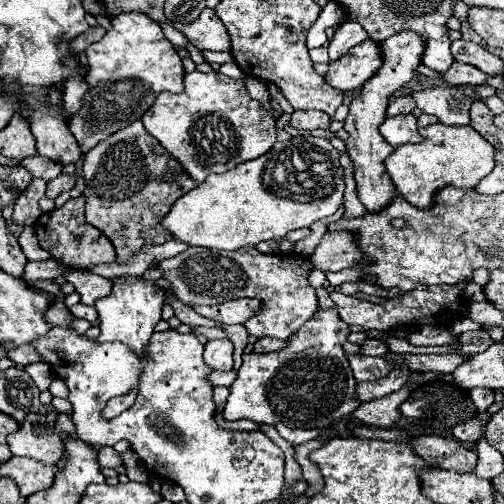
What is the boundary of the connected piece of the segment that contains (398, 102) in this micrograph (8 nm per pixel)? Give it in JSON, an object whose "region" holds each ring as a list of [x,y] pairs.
{"region":[[[398,96],[390,102],[386,116],[392,118],[392,116],[398,116],[398,114],[410,114],[414,108],[416,108],[416,104],[414,104],[412,96]]]}

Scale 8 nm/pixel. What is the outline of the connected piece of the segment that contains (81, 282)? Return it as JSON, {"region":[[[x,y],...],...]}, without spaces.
{"region":[[[68,268],[64,280],[76,286],[76,292],[82,296],[82,304],[96,304],[98,298],[104,298],[112,290],[112,282],[106,278],[98,278],[92,272],[78,272],[76,268]]]}

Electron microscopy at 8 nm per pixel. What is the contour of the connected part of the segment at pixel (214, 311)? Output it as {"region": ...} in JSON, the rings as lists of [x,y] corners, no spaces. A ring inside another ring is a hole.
{"region":[[[238,298],[220,306],[194,306],[194,310],[222,324],[244,324],[258,314],[258,310],[262,310],[262,302],[256,298]]]}

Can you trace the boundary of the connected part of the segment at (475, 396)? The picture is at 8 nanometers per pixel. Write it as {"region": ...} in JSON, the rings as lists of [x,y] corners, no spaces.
{"region":[[[474,388],[474,390],[470,390],[470,398],[472,398],[474,406],[478,408],[478,412],[484,412],[484,410],[488,410],[492,406],[494,392],[486,390],[486,388]]]}

